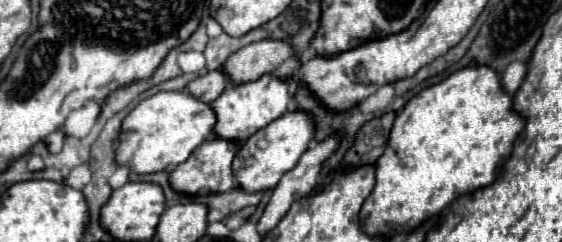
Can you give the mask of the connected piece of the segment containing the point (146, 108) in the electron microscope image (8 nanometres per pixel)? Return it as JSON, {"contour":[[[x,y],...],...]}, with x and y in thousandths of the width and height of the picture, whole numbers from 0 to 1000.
{"contour":[[[285,376],[256,409],[217,508],[206,665],[242,715],[299,707],[338,649],[338,632],[381,558],[384,467],[377,426],[356,417],[335,376]]]}

